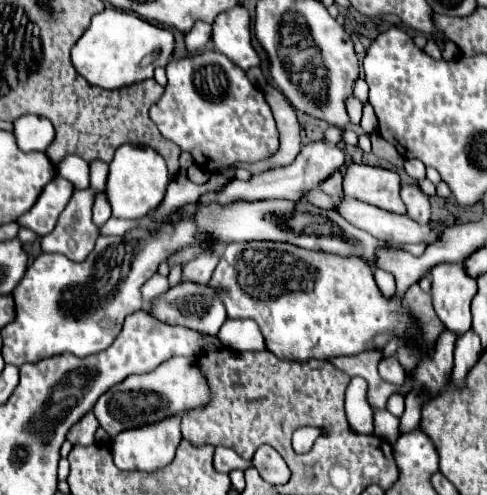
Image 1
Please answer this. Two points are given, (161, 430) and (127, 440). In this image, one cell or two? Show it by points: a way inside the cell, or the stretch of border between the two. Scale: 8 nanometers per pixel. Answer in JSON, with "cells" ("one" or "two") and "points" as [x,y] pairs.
{"cells":"one","points":[[144,439]]}

